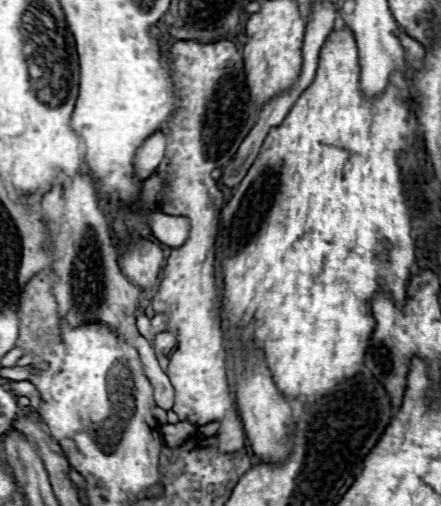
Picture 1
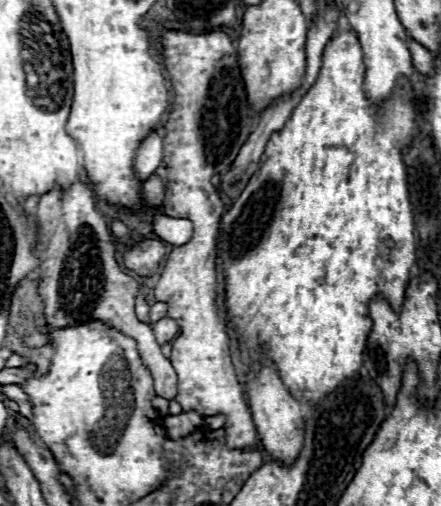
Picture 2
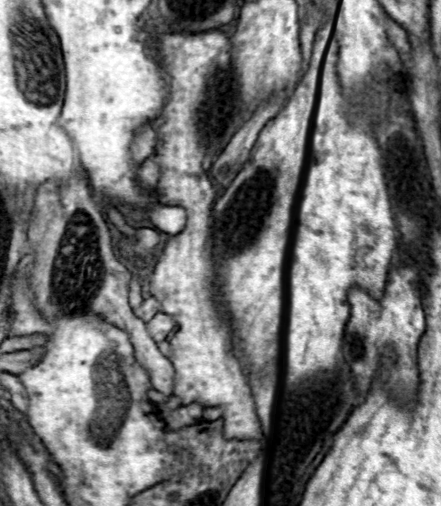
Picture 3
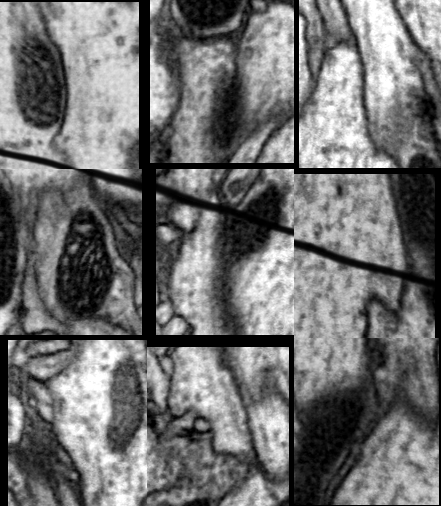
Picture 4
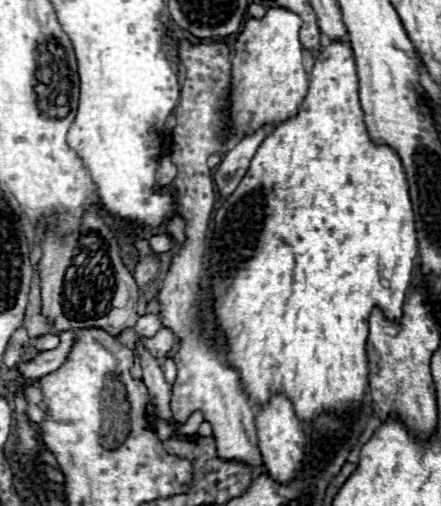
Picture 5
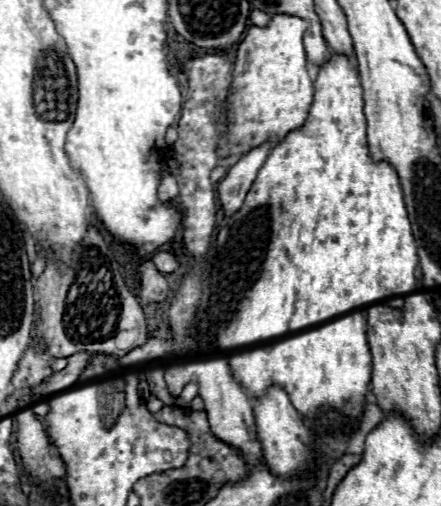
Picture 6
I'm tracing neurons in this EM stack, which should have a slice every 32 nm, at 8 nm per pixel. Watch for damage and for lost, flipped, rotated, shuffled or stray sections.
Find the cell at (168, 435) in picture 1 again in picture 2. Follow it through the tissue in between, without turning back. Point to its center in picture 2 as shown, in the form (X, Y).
(181, 426)

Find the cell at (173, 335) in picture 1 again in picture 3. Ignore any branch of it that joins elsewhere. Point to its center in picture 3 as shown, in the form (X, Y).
(162, 325)

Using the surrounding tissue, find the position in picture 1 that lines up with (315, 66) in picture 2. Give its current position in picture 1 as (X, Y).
(311, 68)

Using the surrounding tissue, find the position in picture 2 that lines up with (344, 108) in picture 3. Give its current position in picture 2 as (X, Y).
(370, 127)

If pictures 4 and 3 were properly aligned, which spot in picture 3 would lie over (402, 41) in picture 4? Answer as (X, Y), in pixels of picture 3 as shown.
(377, 17)

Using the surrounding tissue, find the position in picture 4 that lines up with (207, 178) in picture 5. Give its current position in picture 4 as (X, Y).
(212, 191)

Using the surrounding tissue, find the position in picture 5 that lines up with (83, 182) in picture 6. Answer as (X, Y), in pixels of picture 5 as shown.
(85, 176)

